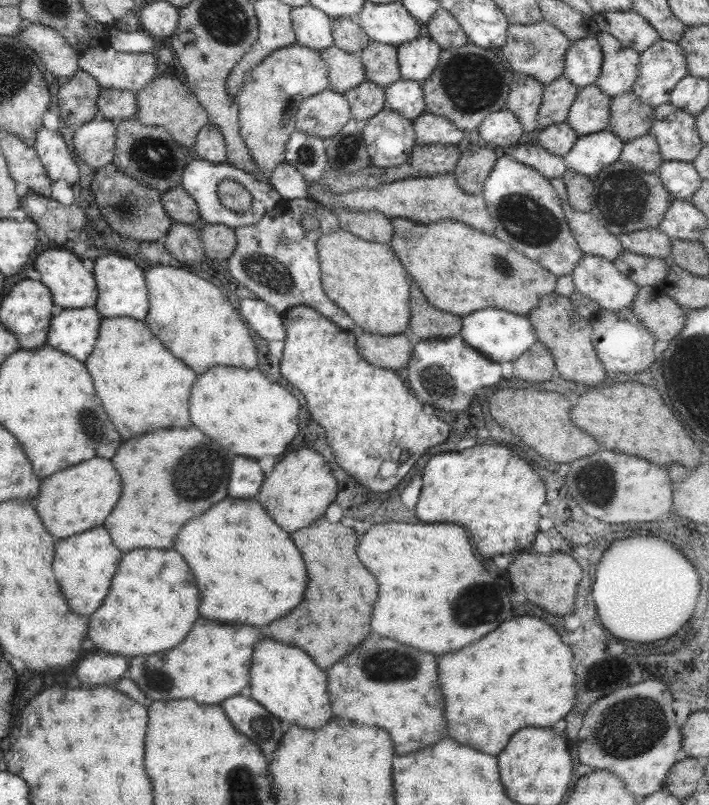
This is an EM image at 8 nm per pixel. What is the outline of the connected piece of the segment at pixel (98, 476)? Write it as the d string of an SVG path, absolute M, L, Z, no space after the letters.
M91 458L83 464L75 464L63 472L55 472L43 478L43 492L37 496L39 516L43 516L43 526L55 538L67 538L101 526L105 516L111 512L121 494L121 482L109 460Z

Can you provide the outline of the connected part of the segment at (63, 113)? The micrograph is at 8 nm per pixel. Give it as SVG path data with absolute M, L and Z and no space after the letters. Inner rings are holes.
M79 69L70 79L61 81L61 88L58 88L57 94L61 120L76 128L99 117L96 100L100 89L101 86L95 79Z

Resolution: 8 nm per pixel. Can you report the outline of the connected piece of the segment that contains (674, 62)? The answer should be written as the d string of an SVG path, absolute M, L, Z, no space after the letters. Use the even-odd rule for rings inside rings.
M661 39L639 53L637 68L639 74L631 92L643 104L653 108L668 103L677 82L688 74L678 43Z

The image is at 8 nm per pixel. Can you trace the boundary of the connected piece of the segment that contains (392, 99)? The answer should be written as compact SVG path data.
M399 79L384 87L384 109L391 110L412 121L424 112L424 98L421 83Z

